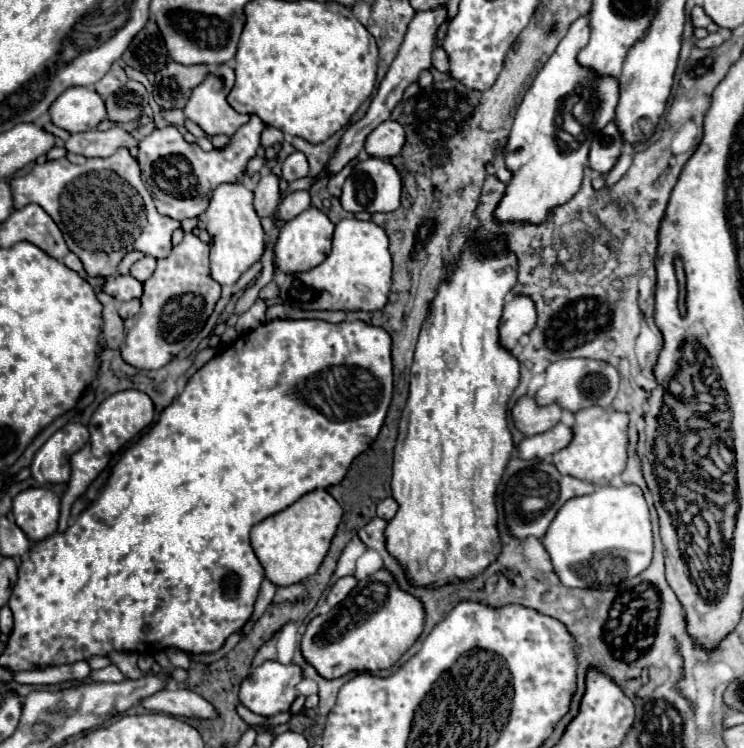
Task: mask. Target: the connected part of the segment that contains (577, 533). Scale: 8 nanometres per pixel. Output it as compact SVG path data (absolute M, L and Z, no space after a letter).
M638 485L626 487L600 487L590 495L582 495L564 503L556 519L550 523L546 537L542 539L554 571L566 587L590 587L590 589L610 589L624 579L632 579L642 573L652 561L652 525L650 511L644 493Z

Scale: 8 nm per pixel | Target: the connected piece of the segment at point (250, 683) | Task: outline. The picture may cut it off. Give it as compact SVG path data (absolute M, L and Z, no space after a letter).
M264 661L262 665L254 667L250 671L250 675L242 681L240 685L240 701L244 707L248 707L250 711L254 711L256 715L262 717L272 717L280 711L288 711L290 705L294 703L294 699L300 695L296 685L304 679L302 675L302 667L296 663L280 663L280 661Z

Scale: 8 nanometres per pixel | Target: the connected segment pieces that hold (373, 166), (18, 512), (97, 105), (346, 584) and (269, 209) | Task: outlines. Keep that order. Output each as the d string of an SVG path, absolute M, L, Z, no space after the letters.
M364 157L352 167L352 173L344 181L340 203L350 213L360 213L360 211L368 211L368 213L384 211L384 213L388 213L388 211L396 211L400 207L400 191L402 191L400 175L388 159Z
M32 487L14 497L16 525L30 541L40 541L56 533L60 517L60 497L44 487Z
M70 87L52 103L50 117L54 125L80 133L96 129L106 119L106 107L92 87Z
M342 577L340 581L336 581L336 585L328 593L328 605L334 607L336 603L340 603L354 587L356 587L356 579L354 577Z
M274 173L262 175L260 183L254 189L254 209L260 217L272 217L280 203L280 177Z

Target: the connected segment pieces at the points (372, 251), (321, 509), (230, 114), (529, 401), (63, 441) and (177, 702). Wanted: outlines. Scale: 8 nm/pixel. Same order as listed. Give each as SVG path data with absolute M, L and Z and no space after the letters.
M342 219L336 225L332 253L310 271L282 275L280 299L296 309L318 311L376 311L382 309L390 293L392 259L388 251L388 235L372 221Z
M316 489L294 501L290 507L256 523L250 531L250 541L266 577L278 587L288 587L314 575L328 553L340 519L342 507L338 501L326 489Z
M224 63L224 65L210 65L208 69L210 69L210 73L206 75L206 79L192 91L192 95L190 95L190 99L188 99L186 107L184 107L184 115L190 121L194 121L196 125L200 125L206 131L206 135L218 135L218 133L232 135L238 127L248 123L248 115L236 113L226 101L228 93L234 87L234 69L228 63Z
M522 397L512 409L512 419L526 437L552 429L556 423L560 423L560 417L562 417L560 405L552 403L548 407L540 407L536 405L534 397Z
M70 421L62 429L58 429L34 455L30 463L32 477L42 485L68 483L70 479L70 457L80 451L90 439L88 429Z
M162 689L146 699L140 701L142 707L148 711L158 711L158 713L168 713L168 715L182 715L182 717L202 717L202 719L212 719L216 717L216 711L212 711L212 705L196 695L194 691L188 689Z

